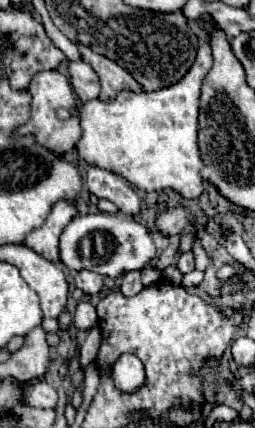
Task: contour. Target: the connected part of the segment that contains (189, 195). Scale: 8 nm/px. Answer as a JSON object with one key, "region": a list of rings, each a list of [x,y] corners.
{"region":[[[209,44],[199,46],[195,64],[187,76],[171,88],[157,92],[131,92],[121,90],[113,102],[91,100],[81,104],[83,136],[77,144],[79,156],[89,164],[121,174],[125,180],[145,192],[175,190],[185,200],[197,200],[203,194],[205,180],[201,178],[203,158],[197,146],[197,114],[199,114],[199,88],[213,66]]]}

